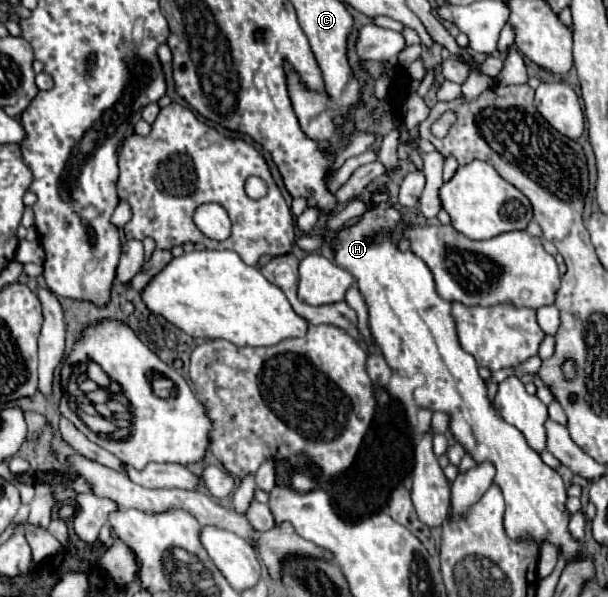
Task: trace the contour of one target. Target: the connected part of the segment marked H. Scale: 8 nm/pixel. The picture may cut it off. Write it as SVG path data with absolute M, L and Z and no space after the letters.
M380 188L378 192L372 194L372 202L366 208L366 212L358 218L358 222L352 226L342 226L340 230L336 230L332 238L332 250L336 256L334 262L352 272L352 276L358 282L358 290L368 306L368 326L376 346L380 348L388 366L400 376L412 378L416 372L426 376L424 386L418 386L414 390L414 404L418 408L428 408L432 412L446 412L450 416L450 432L454 440L464 446L464 452L468 452L476 464L490 462L496 468L492 484L500 486L506 498L506 514L504 514L506 536L514 540L532 540L538 546L550 542L558 550L558 554L564 556L566 560L588 556L584 540L576 540L568 530L570 512L566 510L566 488L560 474L554 472L550 466L546 466L540 454L526 444L522 432L504 422L502 416L496 412L494 404L488 398L488 386L484 378L480 378L478 374L478 364L474 356L464 352L462 346L458 346L458 332L454 326L454 316L450 314L452 304L442 300L440 294L436 292L434 276L430 274L426 262L422 262L422 258L418 258L412 250L402 252L394 244L392 232L398 226L402 226L402 214L390 204L388 190Z

